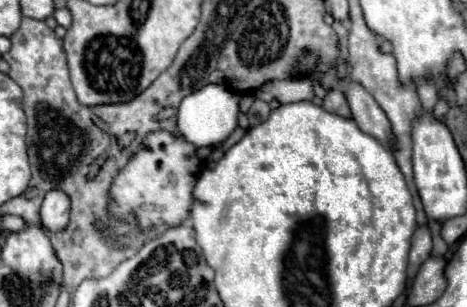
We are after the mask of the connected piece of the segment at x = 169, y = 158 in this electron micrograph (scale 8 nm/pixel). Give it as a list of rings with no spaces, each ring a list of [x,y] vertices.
[[[152,132],[142,142],[140,150],[132,156],[126,168],[114,178],[110,186],[110,210],[128,222],[136,222],[140,228],[158,226],[160,230],[180,226],[194,202],[192,188],[200,176],[200,162],[196,148],[182,136],[170,132]]]

